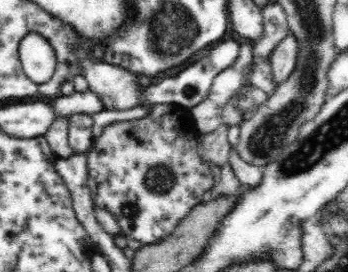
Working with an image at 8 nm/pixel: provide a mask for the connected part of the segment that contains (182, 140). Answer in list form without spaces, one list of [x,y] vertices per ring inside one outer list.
[[[155,104],[148,117],[105,127],[88,156],[88,184],[94,205],[113,215],[123,235],[147,245],[164,240],[213,185],[213,173],[199,154],[199,135],[191,109],[177,104]]]

